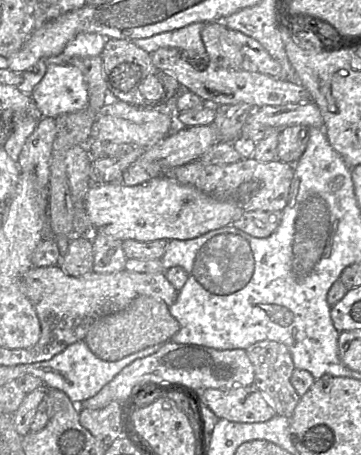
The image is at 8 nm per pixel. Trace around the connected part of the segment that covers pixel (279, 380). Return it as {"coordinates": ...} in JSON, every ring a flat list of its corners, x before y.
{"coordinates":[[264,340,249,346,246,353,254,367,253,385,269,396,277,415,290,418,301,396,290,381,295,366,288,348]]}

